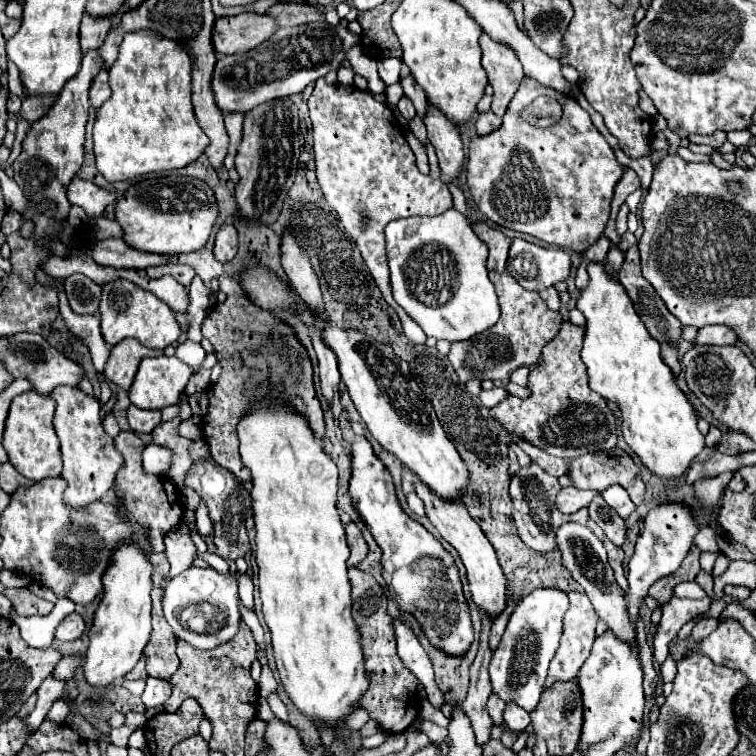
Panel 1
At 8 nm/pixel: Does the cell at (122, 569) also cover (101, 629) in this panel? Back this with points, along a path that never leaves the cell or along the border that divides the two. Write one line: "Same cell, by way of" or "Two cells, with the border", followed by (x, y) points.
Same cell, by way of (107, 620)

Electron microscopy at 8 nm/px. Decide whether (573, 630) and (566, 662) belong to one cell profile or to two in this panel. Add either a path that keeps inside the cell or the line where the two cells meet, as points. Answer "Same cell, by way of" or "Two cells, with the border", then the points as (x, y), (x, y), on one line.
Same cell, by way of (574, 647)

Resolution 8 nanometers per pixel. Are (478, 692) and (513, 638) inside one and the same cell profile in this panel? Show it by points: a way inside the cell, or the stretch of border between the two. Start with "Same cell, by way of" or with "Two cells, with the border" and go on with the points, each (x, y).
Two cells, with the border (492, 694), (488, 666), (490, 665), (490, 660), (493, 651)

